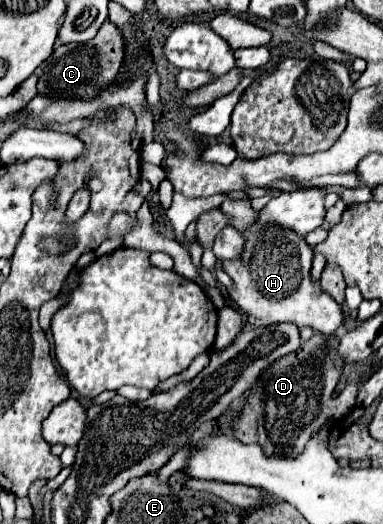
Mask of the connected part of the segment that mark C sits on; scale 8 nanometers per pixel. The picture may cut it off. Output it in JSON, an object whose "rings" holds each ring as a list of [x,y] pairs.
{"rings":[[[104,22],[98,34],[84,44],[84,48],[78,44],[58,46],[38,76],[38,94],[50,100],[62,100],[64,96],[68,100],[94,100],[106,84],[114,84],[114,76],[120,72],[124,64],[122,44],[122,32],[118,32],[118,26]]]}

